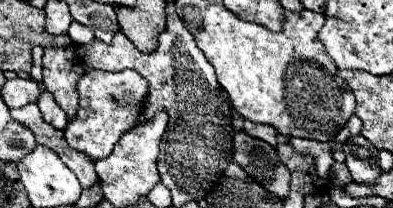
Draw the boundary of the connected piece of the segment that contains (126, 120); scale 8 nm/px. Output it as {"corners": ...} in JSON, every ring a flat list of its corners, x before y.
{"corners":[[89,68,83,76,79,76,77,90,79,90,79,108,75,118,67,122,65,140,75,150,89,154,93,160,105,158,107,154,111,154,117,140,127,130,139,124,149,96,149,84,135,70,105,72]]}

